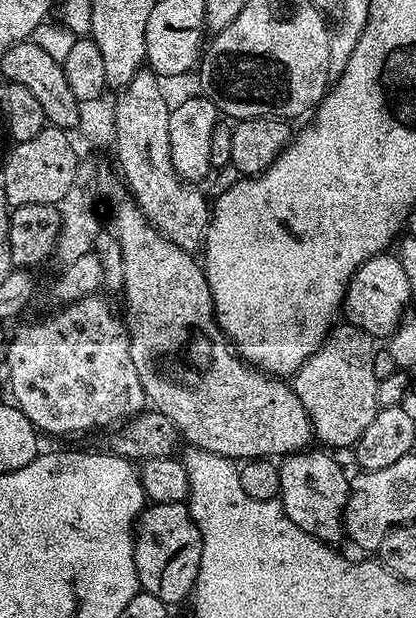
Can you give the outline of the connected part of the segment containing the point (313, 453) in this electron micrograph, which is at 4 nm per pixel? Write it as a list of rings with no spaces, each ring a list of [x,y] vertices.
[[[319,447],[288,453],[278,462],[281,475],[279,497],[284,509],[294,516],[297,527],[301,527],[301,531],[313,535],[318,541],[334,546],[339,543],[335,541],[342,542],[345,537],[343,512],[347,506],[347,496],[351,493],[351,482],[349,473],[346,473],[330,456],[334,457],[330,452]]]

